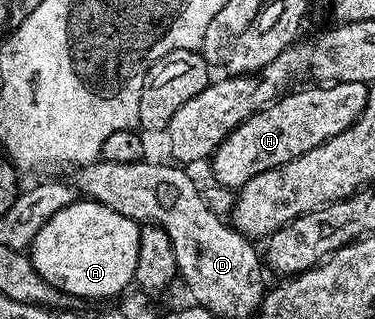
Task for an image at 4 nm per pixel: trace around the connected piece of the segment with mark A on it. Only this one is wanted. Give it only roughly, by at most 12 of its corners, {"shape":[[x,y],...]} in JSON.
{"shape":[[94,199],[53,213],[29,254],[72,300],[135,282],[140,224]]}

